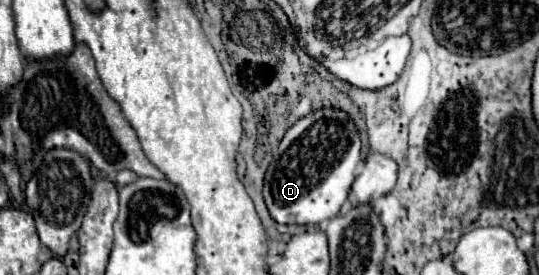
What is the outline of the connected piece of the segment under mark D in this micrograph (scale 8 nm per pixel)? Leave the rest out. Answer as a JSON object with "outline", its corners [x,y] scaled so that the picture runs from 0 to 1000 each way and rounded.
{"outline":[[[596,389],[558,425],[521,505],[514,564],[506,571],[495,636],[488,716],[503,789],[514,811],[551,811],[551,818],[588,818],[599,796],[614,796],[629,775],[633,745],[647,716],[647,687],[659,658],[659,607],[670,585],[670,498],[655,433],[622,389]]]}

